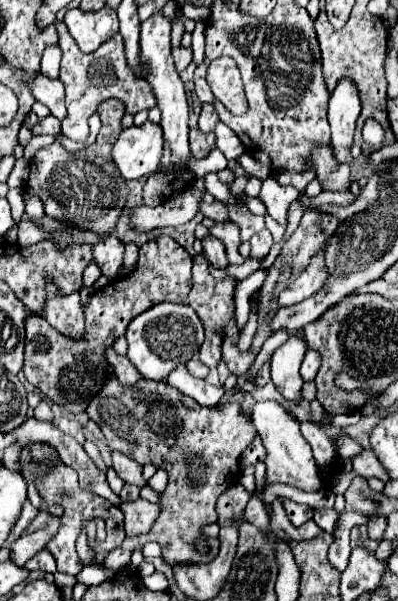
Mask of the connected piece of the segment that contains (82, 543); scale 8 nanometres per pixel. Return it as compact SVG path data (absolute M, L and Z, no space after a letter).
M83 529L83 533L81 533L77 539L76 550L85 565L95 565L93 561L89 561L89 559L93 557L93 549L88 545L88 536L87 533L85 533L85 529Z

